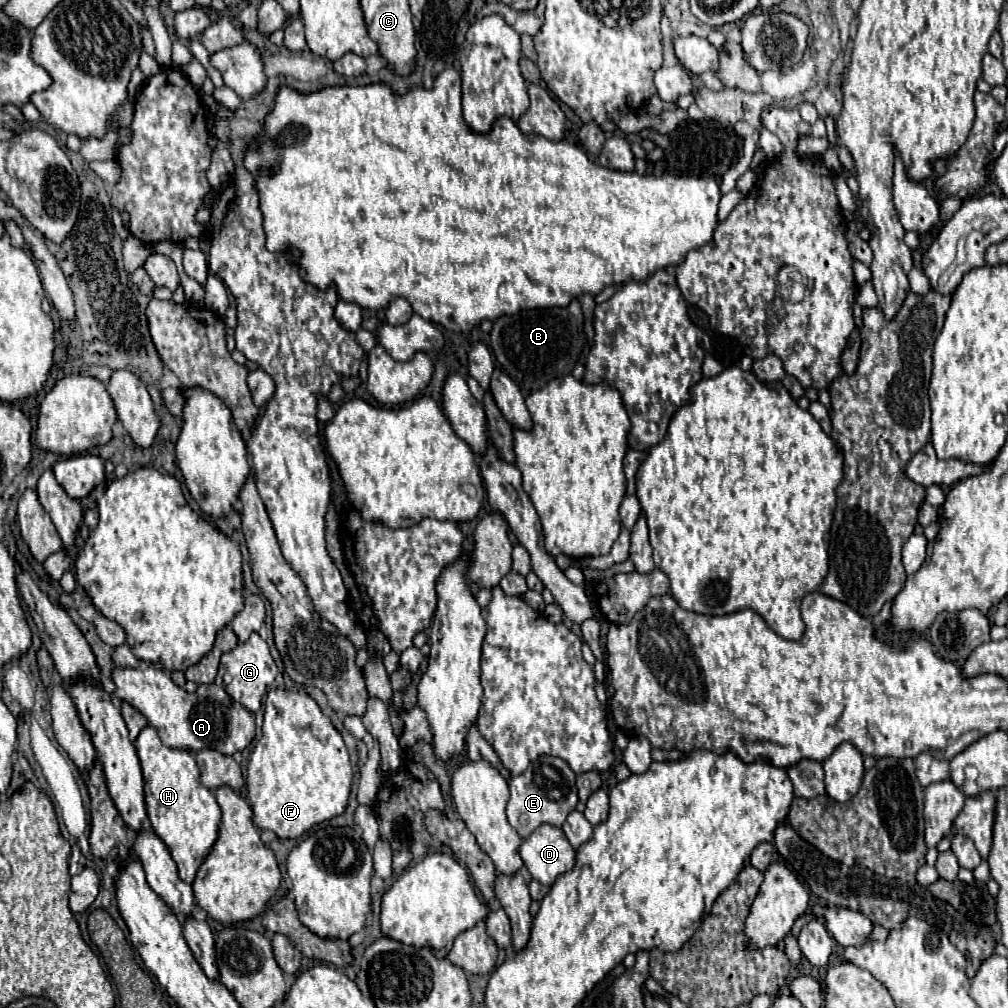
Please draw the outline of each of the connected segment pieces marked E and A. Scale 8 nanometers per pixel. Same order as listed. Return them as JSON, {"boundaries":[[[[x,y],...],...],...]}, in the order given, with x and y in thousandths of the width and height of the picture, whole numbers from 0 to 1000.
{"boundaries":[[[[538,750],[526,756],[524,764],[516,770],[506,772],[506,794],[504,794],[504,815],[518,829],[524,831],[536,817],[558,819],[562,810],[571,802],[571,768],[565,760],[550,750]]],[[[145,657],[133,665],[115,663],[111,673],[115,679],[113,688],[139,704],[149,720],[157,724],[161,738],[167,742],[181,742],[188,746],[210,742],[218,748],[228,750],[232,746],[240,746],[252,732],[254,718],[250,708],[240,698],[232,696],[224,685],[214,679],[198,679],[194,687],[188,688],[183,683],[175,681],[159,663],[153,663]]]]}

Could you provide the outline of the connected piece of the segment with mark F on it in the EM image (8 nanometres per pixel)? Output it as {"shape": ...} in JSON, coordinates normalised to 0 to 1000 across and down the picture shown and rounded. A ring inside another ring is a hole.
{"shape":[[[268,685],[262,698],[262,718],[260,732],[254,736],[246,762],[244,762],[246,794],[252,806],[252,817],[256,821],[272,823],[276,831],[296,831],[310,819],[337,810],[343,804],[347,782],[349,782],[349,762],[347,750],[341,740],[337,726],[319,708],[317,700],[302,687],[288,685]]]}

